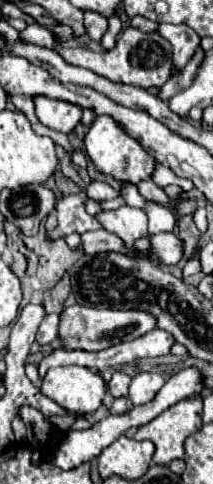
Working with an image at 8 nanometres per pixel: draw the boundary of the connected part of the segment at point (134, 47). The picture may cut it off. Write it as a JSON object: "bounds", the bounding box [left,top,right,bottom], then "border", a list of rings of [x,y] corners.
{"bounds":[20,25,172,89],"border":[[[28,25],[24,31],[20,31],[20,39],[24,43],[34,43],[34,45],[56,49],[70,65],[86,67],[86,69],[90,69],[110,81],[116,81],[116,83],[126,83],[126,85],[136,85],[136,87],[148,89],[148,87],[162,87],[172,75],[170,43],[164,37],[160,37],[156,31],[144,33],[140,29],[128,27],[122,31],[116,47],[112,51],[104,51],[104,53],[94,53],[90,49],[80,49],[80,47],[78,49],[60,47],[58,41],[52,37],[52,33],[42,25]]]}

